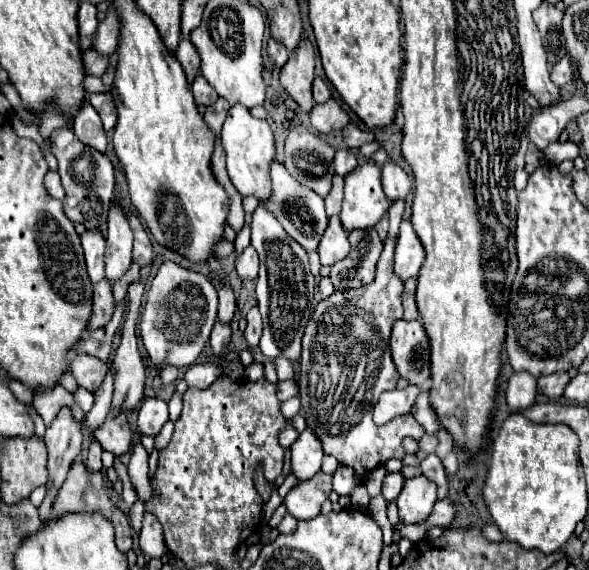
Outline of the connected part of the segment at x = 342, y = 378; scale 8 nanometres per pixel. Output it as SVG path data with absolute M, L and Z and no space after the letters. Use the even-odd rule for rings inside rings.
M394 200L388 210L388 238L376 268L382 276L376 276L372 286L334 292L320 300L302 338L302 362L298 370L302 414L308 428L320 438L324 454L332 454L340 464L354 468L358 480L364 480L370 470L382 466L388 458L402 458L402 438L412 436L418 440L424 434L422 424L414 420L412 413L398 416L384 426L372 422L376 396L384 390L394 390L400 378L390 360L388 338L394 320L402 318L404 282L394 274L394 246L402 214L404 200ZM370 362L374 362L374 376L366 372Z

